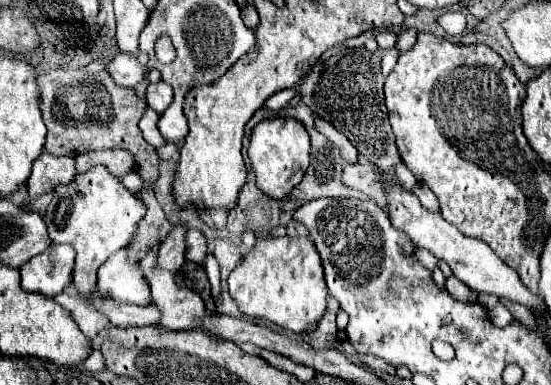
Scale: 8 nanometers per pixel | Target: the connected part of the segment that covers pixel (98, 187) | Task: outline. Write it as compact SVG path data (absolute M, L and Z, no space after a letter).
M93 167L91 171L77 173L73 183L55 187L53 201L47 207L45 223L53 243L69 243L77 251L77 263L73 271L73 285L77 293L87 299L99 299L97 293L97 269L109 255L125 247L137 231L139 221L145 217L145 205L133 191L129 191L119 177L111 175L107 167Z

